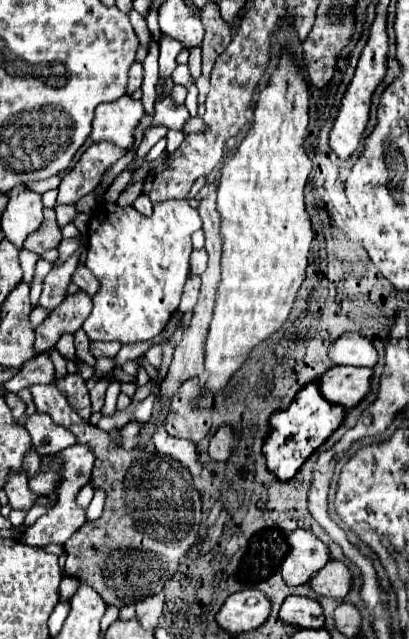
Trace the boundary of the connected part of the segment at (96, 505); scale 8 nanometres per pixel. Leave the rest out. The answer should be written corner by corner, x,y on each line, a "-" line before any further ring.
98,490
96,492
96,496
92,498
92,502
90,502
90,506
86,508
86,518
90,520
94,520
94,518
98,518
100,514
102,514
102,504
104,504
104,494

